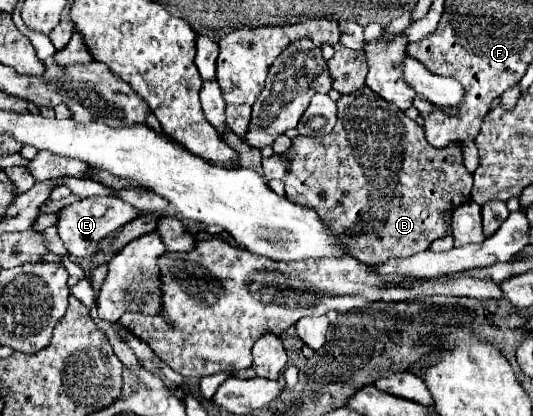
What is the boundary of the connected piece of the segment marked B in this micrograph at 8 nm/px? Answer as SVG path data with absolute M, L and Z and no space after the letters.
M363 87L355 93L349 93L349 95L341 95L339 101L337 101L337 107L339 107L339 117L337 117L337 125L335 129L327 135L327 137L295 137L291 139L291 147L287 149L287 157L291 161L291 171L287 173L285 171L285 159L283 155L277 155L273 153L271 157L263 157L263 177L267 181L271 179L281 179L285 183L285 195L291 199L291 201L297 201L299 205L309 205L313 209L319 209L319 213L323 217L329 217L329 221L333 221L333 227L335 229L345 229L345 233L349 233L353 245L357 245L357 249L367 249L371 253L375 253L375 259L377 261L385 261L389 257L409 257L413 253L419 253L425 251L431 241L439 239L445 235L447 227L441 219L441 215L445 211L453 211L457 209L461 203L467 203L469 201L469 191L471 191L471 185L473 185L473 175L463 167L463 157L461 157L461 141L455 141L455 143L449 143L447 147L433 147L427 139L425 139L425 131L421 125L417 125L413 119L409 119L401 109L397 109L395 105L391 105L389 101L383 101L383 97L379 97L377 93L373 93L369 87Z

